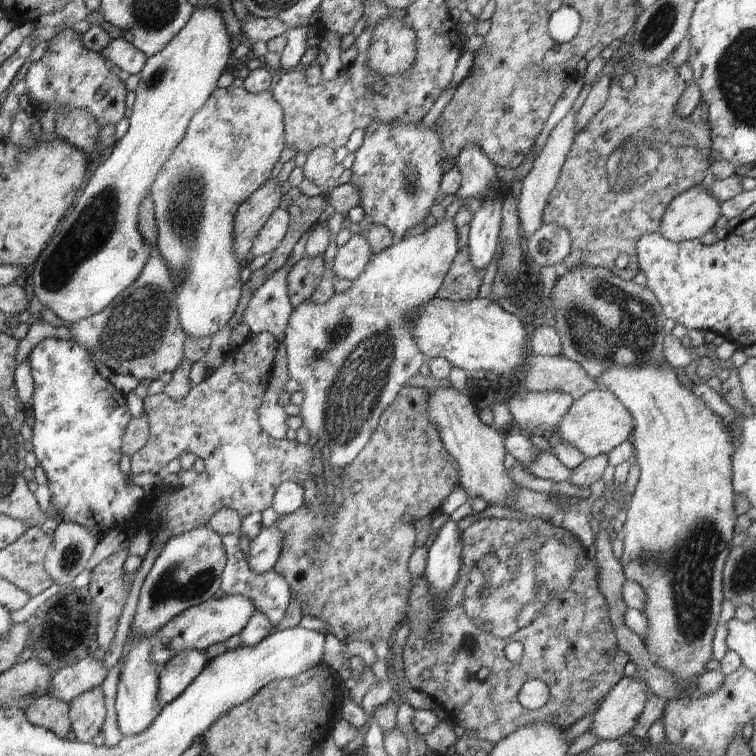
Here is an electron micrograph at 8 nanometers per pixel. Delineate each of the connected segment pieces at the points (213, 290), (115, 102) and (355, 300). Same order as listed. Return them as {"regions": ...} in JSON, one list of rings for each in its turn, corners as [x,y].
{"regions":[[[[230,85],[217,88],[206,104],[190,119],[186,134],[172,150],[170,158],[158,172],[149,195],[154,204],[154,216],[159,234],[156,236],[156,253],[160,254],[172,272],[176,283],[178,322],[190,338],[211,336],[228,325],[236,312],[242,284],[242,262],[234,254],[234,218],[236,210],[255,190],[272,175],[280,152],[286,146],[284,114],[281,104],[270,90],[248,92],[244,87]]],[[[71,24],[60,28],[50,38],[44,56],[31,62],[25,80],[28,96],[36,104],[35,113],[41,104],[48,104],[57,114],[84,108],[92,114],[100,129],[108,124],[116,125],[124,118],[127,94],[124,81],[106,68],[106,59],[100,53],[90,52],[82,46],[82,35],[72,30]]],[[[445,216],[440,223],[430,223],[424,233],[403,237],[384,252],[373,254],[364,272],[343,294],[334,293],[324,304],[304,300],[293,308],[284,338],[288,374],[304,392],[304,402],[299,406],[302,424],[309,436],[318,438],[325,458],[330,459],[332,471],[349,465],[358,456],[376,430],[384,410],[396,400],[408,380],[419,374],[420,366],[428,362],[428,356],[418,348],[406,324],[418,314],[418,308],[436,296],[459,250],[454,218]]]]}

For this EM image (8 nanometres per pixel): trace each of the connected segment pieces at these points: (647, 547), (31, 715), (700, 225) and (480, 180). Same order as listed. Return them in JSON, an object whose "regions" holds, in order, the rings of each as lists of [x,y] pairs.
{"regions":[[[[665,359],[662,366],[656,366],[652,362],[648,362],[648,366],[642,362],[640,366],[618,366],[612,364],[600,378],[594,378],[594,382],[598,382],[606,391],[610,391],[624,406],[626,410],[632,414],[634,418],[634,432],[630,440],[633,441],[635,447],[635,456],[637,458],[638,468],[640,468],[640,476],[636,482],[636,488],[630,500],[630,506],[626,510],[627,517],[623,521],[625,535],[623,538],[623,556],[619,562],[622,564],[625,578],[630,582],[637,582],[646,594],[646,608],[644,614],[648,620],[648,634],[644,638],[645,647],[652,654],[654,662],[664,668],[668,674],[672,674],[676,680],[686,680],[682,684],[692,684],[696,686],[700,676],[706,672],[706,664],[713,659],[713,640],[715,630],[720,620],[721,603],[723,602],[722,588],[724,586],[723,568],[731,548],[733,547],[732,538],[734,536],[734,527],[736,526],[736,509],[734,508],[734,488],[732,488],[732,454],[734,454],[734,446],[732,438],[730,438],[730,430],[726,430],[726,423],[722,416],[715,414],[700,400],[698,394],[694,394],[690,388],[686,388],[680,384],[677,378],[676,369],[672,368]]],[[[50,694],[37,698],[25,710],[25,714],[30,724],[46,728],[60,739],[66,739],[71,731],[69,703]]],[[[705,182],[679,194],[668,204],[660,236],[670,242],[700,239],[720,218],[720,202],[704,188]]],[[[466,144],[454,160],[454,165],[462,174],[461,185],[456,194],[462,199],[482,199],[501,184],[495,164],[480,150],[478,144]]]]}

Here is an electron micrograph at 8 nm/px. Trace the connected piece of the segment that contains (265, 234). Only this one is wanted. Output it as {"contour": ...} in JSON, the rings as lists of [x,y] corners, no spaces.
{"contour":[[[278,208],[272,212],[272,216],[268,218],[268,222],[262,226],[258,236],[252,243],[250,252],[250,259],[262,256],[266,252],[272,252],[279,244],[281,240],[284,240],[284,235],[288,230],[290,222],[290,216],[284,214],[286,210]]]}

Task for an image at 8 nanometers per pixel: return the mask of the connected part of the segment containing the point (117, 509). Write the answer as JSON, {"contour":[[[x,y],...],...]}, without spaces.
{"contour":[[[51,334],[41,336],[37,343],[32,344],[26,358],[34,381],[31,404],[34,414],[32,455],[35,463],[42,466],[47,478],[46,485],[51,492],[48,515],[57,514],[62,522],[81,524],[101,542],[106,532],[117,530],[136,517],[140,510],[139,502],[147,497],[142,487],[130,484],[130,478],[122,476],[118,468],[123,436],[132,416],[126,405],[125,394],[98,373],[90,353],[74,339],[60,339]]]}

